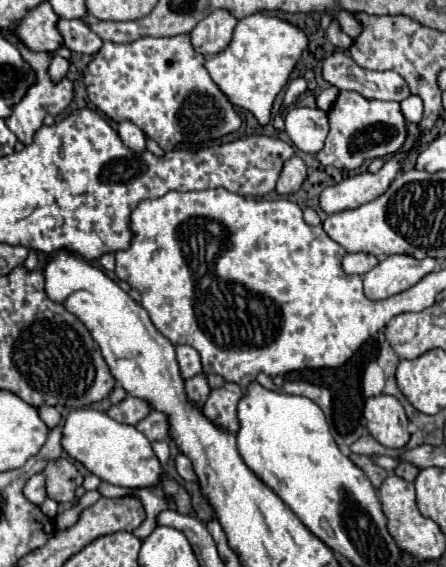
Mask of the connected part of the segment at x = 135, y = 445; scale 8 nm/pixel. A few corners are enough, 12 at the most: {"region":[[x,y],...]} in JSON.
{"region":[[93,408],[71,410],[61,444],[121,488],[161,488],[147,436]]}

